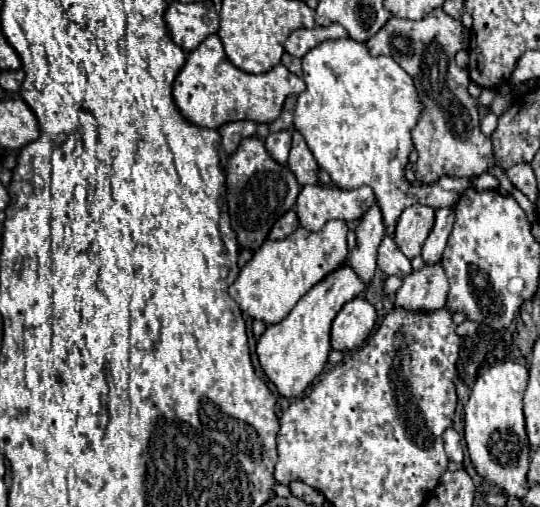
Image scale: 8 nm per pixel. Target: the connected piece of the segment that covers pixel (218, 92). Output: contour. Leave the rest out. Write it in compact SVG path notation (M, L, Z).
M210 34L196 50L188 54L186 64L178 72L172 86L174 102L182 116L188 122L204 128L220 128L222 124L234 120L254 120L258 124L270 124L280 116L286 96L298 96L304 90L304 80L288 72L284 64L276 64L264 74L242 72L228 60L218 34Z

